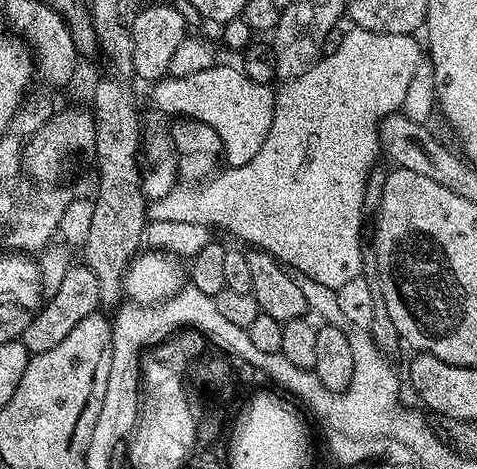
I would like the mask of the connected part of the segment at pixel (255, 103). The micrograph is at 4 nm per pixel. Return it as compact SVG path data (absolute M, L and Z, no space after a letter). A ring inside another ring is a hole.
M241 74L214 75L163 78L153 85L154 104L162 112L175 112L178 118L200 120L216 130L225 163L231 168L244 166L244 162L252 162L252 158L256 158L260 146L264 146L264 138L268 138L268 130L272 130L275 93L267 85L252 82Z

